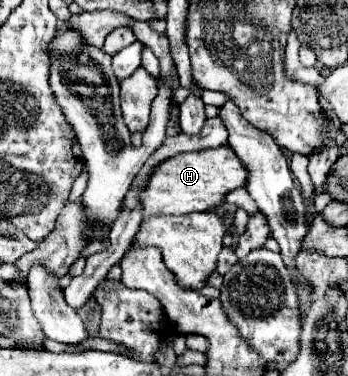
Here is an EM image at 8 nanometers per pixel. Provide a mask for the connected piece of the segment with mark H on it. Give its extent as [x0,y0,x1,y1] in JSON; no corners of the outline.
[137,147,245,221]

